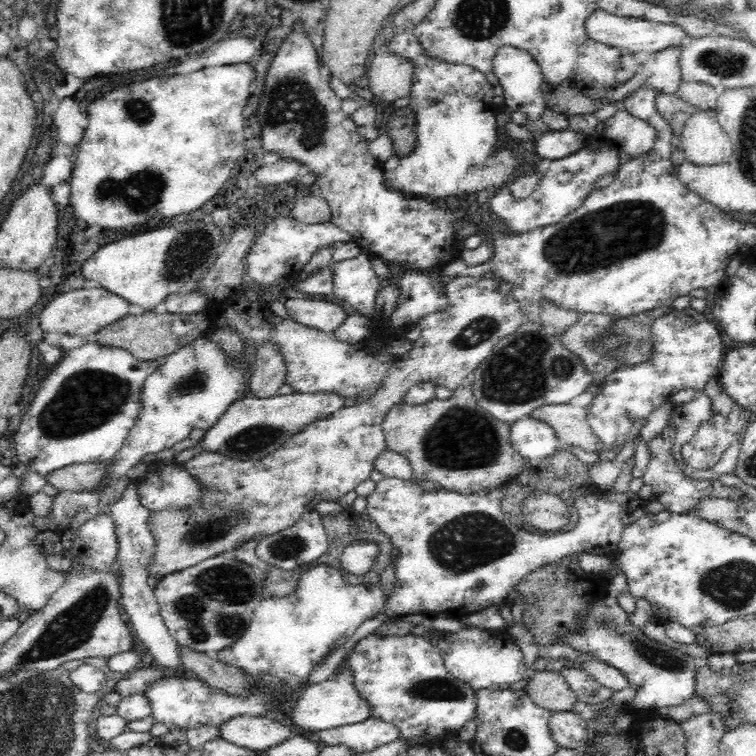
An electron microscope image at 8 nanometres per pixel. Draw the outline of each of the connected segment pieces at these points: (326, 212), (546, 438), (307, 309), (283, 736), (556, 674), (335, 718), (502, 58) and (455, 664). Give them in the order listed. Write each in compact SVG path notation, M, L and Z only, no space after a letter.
M308 188L301 190L292 204L291 216L308 224L330 222L332 209L330 203Z
M526 418L511 427L510 443L534 462L552 456L561 447L552 425L534 418Z
M288 298L284 304L290 319L324 333L334 333L348 315L344 307L324 299Z
M240 716L219 727L222 738L236 746L249 748L265 754L267 750L280 746L294 736L292 730L271 718Z
M561 671L535 672L525 688L536 705L553 713L568 712L578 702L578 695Z
M339 664L326 680L307 685L292 704L292 720L303 730L323 731L347 724L358 724L372 716L370 699L356 689L356 671L350 665Z
M505 47L496 53L493 69L499 78L499 85L503 86L503 96L506 100L504 107L526 114L527 120L532 122L540 120L547 109L548 93L544 89L544 75L542 75L538 61L527 51L515 47Z
M460 628L452 632L430 631L425 637L438 649L445 669L451 677L467 682L477 691L509 688L510 684L524 679L524 657L520 646L505 631L487 631Z

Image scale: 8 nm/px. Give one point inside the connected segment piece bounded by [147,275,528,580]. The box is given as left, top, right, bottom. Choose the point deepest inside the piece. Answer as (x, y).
(243, 499)

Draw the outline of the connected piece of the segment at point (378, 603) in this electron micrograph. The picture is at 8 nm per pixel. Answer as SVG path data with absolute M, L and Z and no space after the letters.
M316 566L306 572L294 594L262 599L246 632L232 646L211 655L254 678L268 673L298 688L307 685L315 664L345 644L363 622L378 616L385 600L380 581L352 585L332 576L332 568Z

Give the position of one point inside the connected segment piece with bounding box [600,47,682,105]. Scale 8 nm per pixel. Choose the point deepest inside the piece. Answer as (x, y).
(661, 71)

